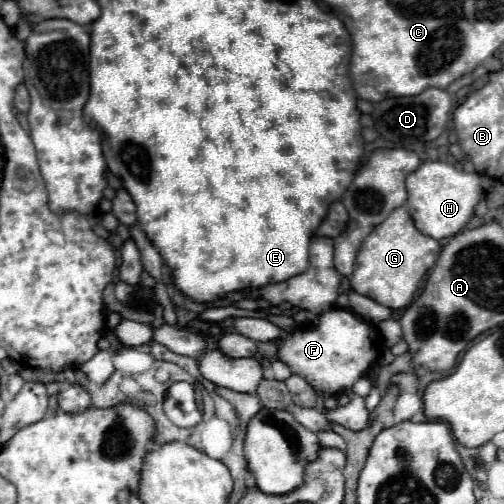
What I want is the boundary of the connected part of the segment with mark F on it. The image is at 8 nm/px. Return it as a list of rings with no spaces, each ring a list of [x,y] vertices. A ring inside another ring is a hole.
[[[332,308],[326,314],[320,314],[316,326],[312,326],[308,330],[294,330],[294,332],[290,332],[282,340],[282,346],[278,350],[278,360],[288,364],[294,374],[306,378],[306,382],[310,382],[310,386],[314,386],[316,394],[336,396],[342,390],[350,390],[358,382],[358,378],[368,374],[368,370],[374,366],[374,362],[378,358],[378,350],[380,350],[380,334],[378,334],[374,324],[362,320],[352,310]]]

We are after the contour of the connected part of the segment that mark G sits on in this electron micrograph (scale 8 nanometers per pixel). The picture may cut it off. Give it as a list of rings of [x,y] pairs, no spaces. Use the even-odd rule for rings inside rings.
[[[400,206],[382,224],[378,224],[362,242],[354,274],[350,276],[350,286],[354,292],[364,294],[392,310],[406,308],[412,302],[414,292],[418,290],[424,274],[436,264],[438,254],[440,242],[418,232],[408,210]]]

